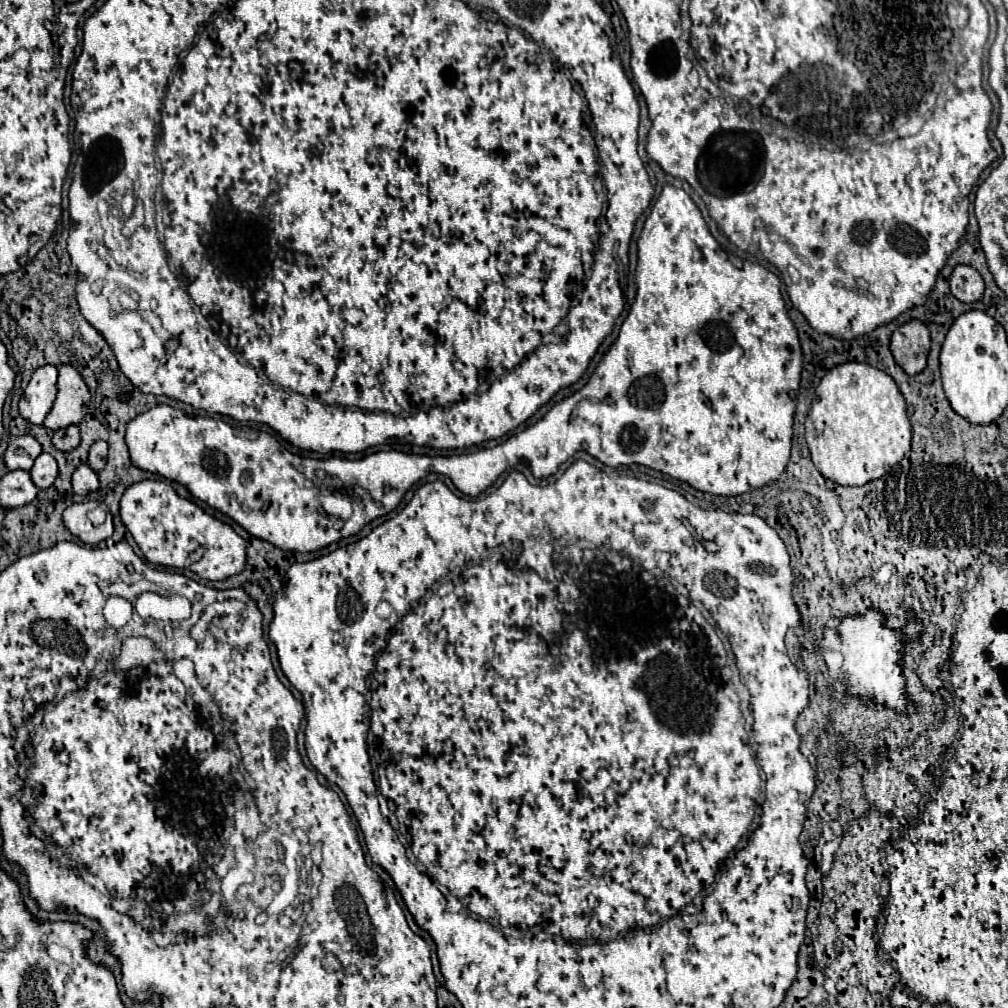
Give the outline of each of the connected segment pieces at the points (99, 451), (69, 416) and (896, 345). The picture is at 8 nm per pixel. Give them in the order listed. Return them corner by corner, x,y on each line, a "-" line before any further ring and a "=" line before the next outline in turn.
104,440
94,442
90,448
90,454
88,454
88,466
94,472
100,472
106,466
106,456
108,456
108,444
=
64,364
58,368
56,388
58,388
58,394
56,394
54,406
44,420
44,426
50,430
60,430
60,428
78,424
82,416
86,416
86,408
90,402
90,392
82,376
70,364
=
910,320
892,334
890,352
908,376
920,374
930,352
930,330
920,320

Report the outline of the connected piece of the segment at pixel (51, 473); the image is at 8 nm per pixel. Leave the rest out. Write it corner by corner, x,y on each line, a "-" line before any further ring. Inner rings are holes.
42,452
36,460
34,460
34,466
30,468
30,478
32,482
36,484
36,488
44,490
48,486
54,484
58,476
58,466
54,464
54,458
48,454
48,452

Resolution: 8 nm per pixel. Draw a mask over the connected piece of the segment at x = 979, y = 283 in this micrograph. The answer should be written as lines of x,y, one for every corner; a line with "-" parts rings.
956,266
950,276
950,290
960,302
976,302
984,294
984,280
972,266

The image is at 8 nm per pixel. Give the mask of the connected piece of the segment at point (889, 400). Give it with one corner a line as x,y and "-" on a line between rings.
846,362
838,368
832,368
820,380
814,402
806,416
806,442
810,448
812,462
824,478
840,486
864,486
870,480
878,480
902,460
902,456
910,450
910,440
912,426
908,422
904,396
886,372
870,364

